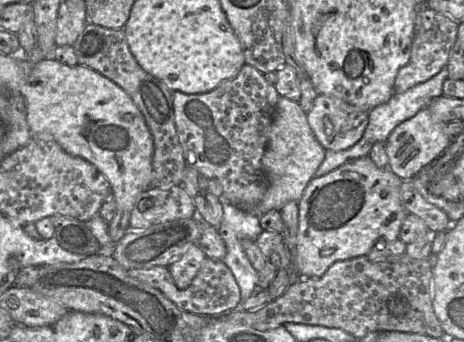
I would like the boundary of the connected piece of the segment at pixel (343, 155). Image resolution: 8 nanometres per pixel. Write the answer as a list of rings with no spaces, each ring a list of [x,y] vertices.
[[[445,66],[439,73],[434,75],[429,80],[419,83],[404,92],[394,92],[387,102],[372,108],[369,112],[367,127],[361,139],[353,146],[344,150],[333,151],[326,149],[325,158],[318,167],[315,175],[325,175],[350,160],[369,155],[372,146],[376,142],[386,142],[389,135],[398,124],[413,117],[422,108],[427,107],[433,98],[443,95],[443,83],[447,78],[448,68]]]

